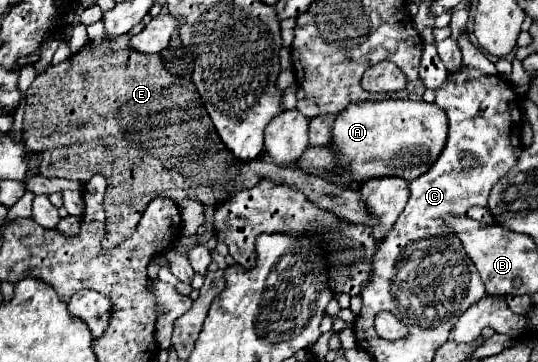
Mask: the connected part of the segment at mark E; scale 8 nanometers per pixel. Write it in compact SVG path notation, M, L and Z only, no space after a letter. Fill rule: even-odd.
M123 34L123 36L117 36L113 40L101 40L101 42L89 42L85 44L77 54L69 56L67 60L55 64L55 66L49 66L47 72L39 74L33 84L29 86L27 90L27 110L25 110L25 118L23 118L23 138L25 138L25 146L29 152L39 152L41 154L41 166L39 166L39 172L41 176L47 176L47 178L69 178L69 180L79 180L79 182L87 182L93 174L103 174L107 176L107 192L105 192L105 214L107 214L107 228L105 228L105 238L103 238L103 248L115 248L119 246L121 242L125 242L137 228L147 204L157 198L157 196L165 196L165 198L171 198L175 202L181 202L183 198L191 198L191 200L197 200L201 204L211 204L215 206L217 202L221 202L225 196L233 194L233 192L239 192L243 188L251 188L255 186L259 180L263 178L269 178L269 180L277 180L277 182L283 182L299 192L305 192L305 196L309 198L309 202L313 202L315 206L319 208L325 208L329 212L333 212L335 216L345 216L345 220L353 222L353 224L373 224L373 218L365 212L365 202L361 200L361 194L359 190L355 188L349 188L349 186L339 186L327 178L321 178L321 176L315 176L315 174L305 174L301 168L293 166L293 168L287 168L287 166L279 166L279 164L273 164L269 158L253 158L253 160L239 160L229 148L225 148L223 140L219 138L215 126L211 124L211 118L197 94L197 88L191 80L179 80L179 78L173 78L163 62L161 62L161 56L159 54L143 54L143 52L137 52L135 48L129 46L129 34Z

